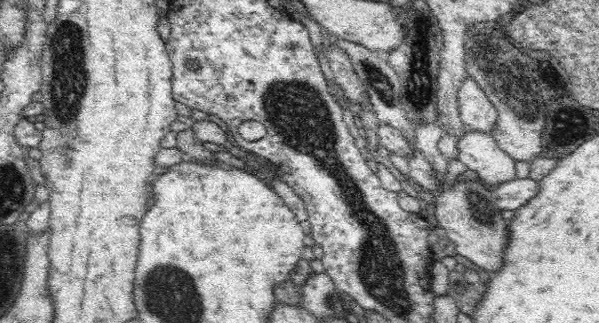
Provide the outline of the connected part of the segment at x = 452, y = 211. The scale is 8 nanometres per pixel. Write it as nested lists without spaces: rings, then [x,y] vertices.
[[[415,147],[415,155],[409,158],[410,176],[419,184],[423,190],[431,191],[436,198],[435,220],[437,226],[443,228],[448,238],[455,244],[457,254],[467,258],[481,270],[496,273],[503,268],[504,252],[508,244],[508,221],[509,218],[501,218],[501,210],[494,206],[490,188],[487,188],[481,181],[473,180],[462,183],[456,180],[449,184],[443,182],[441,191],[436,188],[436,182],[432,177],[432,170],[424,156]]]

